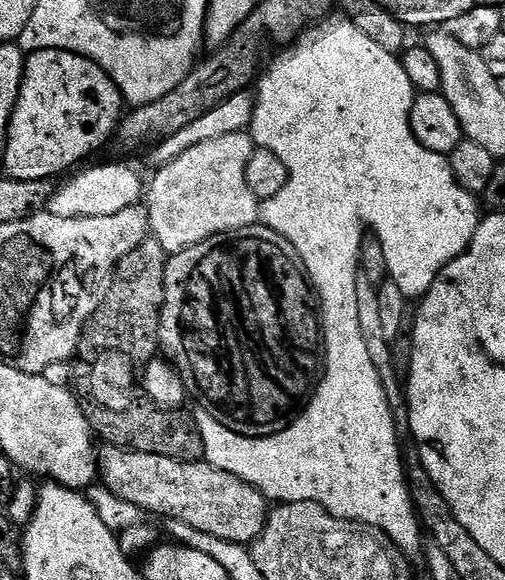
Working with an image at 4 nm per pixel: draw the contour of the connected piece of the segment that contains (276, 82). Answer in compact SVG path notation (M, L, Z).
M338 17L333 19L332 22L323 20L310 28L304 29L303 33L290 46L274 55L276 58L272 60L271 67L268 70L266 67L258 75L257 87L259 86L259 91L254 91L253 94L255 111L251 117L249 127L251 141L255 143L256 147L260 150L273 152L273 156L277 156L281 160L281 164L285 164L285 168L289 171L289 180L285 184L285 188L281 188L281 192L277 192L277 196L268 198L262 203L261 222L262 225L275 230L281 236L285 236L285 240L289 240L289 244L293 244L293 248L297 248L297 256L301 256L303 268L307 271L314 293L321 303L321 314L325 319L325 369L321 375L321 381L315 390L315 394L311 397L307 409L303 411L303 415L289 428L285 428L268 438L246 438L241 436L237 432L225 428L225 424L221 424L216 418L209 416L209 412L201 409L194 411L193 421L203 441L203 458L206 462L221 468L225 472L233 472L233 476L245 480L250 486L260 487L263 493L269 496L272 503L279 504L284 500L315 502L321 508L329 511L335 518L343 518L347 522L364 522L383 530L400 552L408 556L415 556L419 549L419 553L424 549L425 531L419 517L415 514L415 506L411 502L411 487L407 480L405 457L403 458L402 452L399 451L399 434L395 431L397 419L392 414L391 406L387 402L387 393L383 387L381 376L373 364L373 359L369 356L369 348L365 348L365 336L361 336L361 328L357 320L357 276L361 273L359 269L359 249L363 243L365 228L369 228L370 233L375 234L377 240L381 240L381 248L385 252L390 281L395 282L397 288L401 288L403 295L412 296L412 294L416 294L416 296L422 296L429 292L429 288L437 280L440 272L457 256L461 256L466 252L467 246L473 240L481 221L481 213L479 214L481 206L476 195L470 194L465 188L461 188L461 184L453 176L448 159L437 152L429 152L429 148L422 146L413 136L411 131L411 109L415 103L417 91L414 84L409 80L402 61L396 55L385 52L385 49L381 48L376 41L369 40L369 37L365 36L365 32L361 32L357 25L348 21L346 17Z

